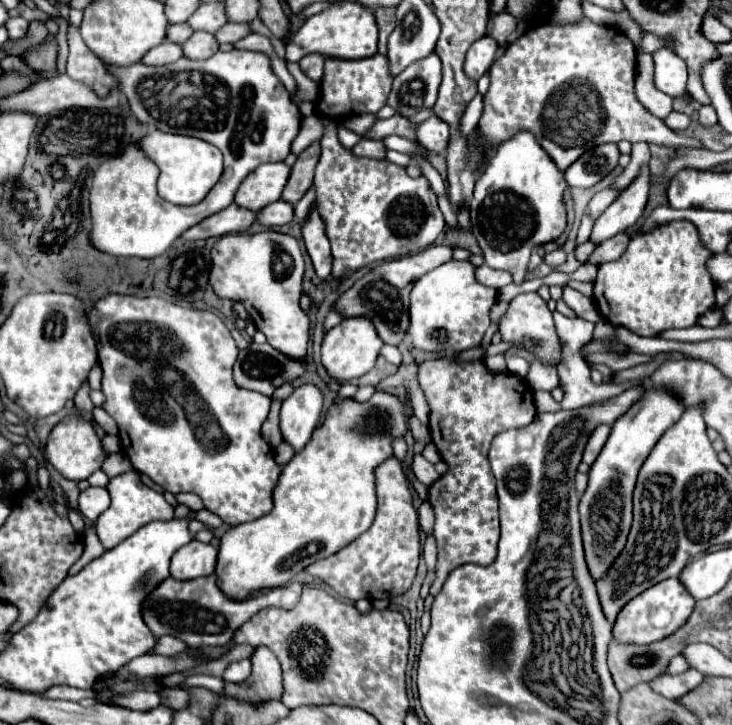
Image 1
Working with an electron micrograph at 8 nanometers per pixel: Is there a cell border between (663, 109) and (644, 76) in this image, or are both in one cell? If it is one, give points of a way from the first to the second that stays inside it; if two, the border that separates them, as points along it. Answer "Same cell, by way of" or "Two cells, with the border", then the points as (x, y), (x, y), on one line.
Same cell, by way of (644, 96)

